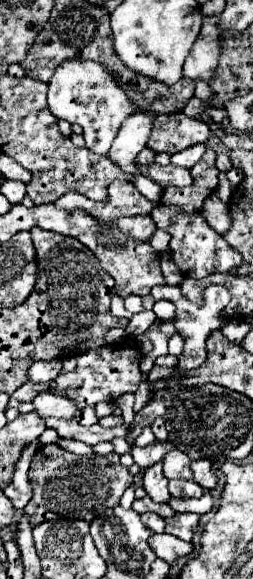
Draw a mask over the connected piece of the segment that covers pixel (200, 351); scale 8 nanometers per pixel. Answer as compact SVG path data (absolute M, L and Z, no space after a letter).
M154 286L152 288L152 296L154 300L168 300L168 302L174 302L176 304L176 320L174 320L174 326L176 326L176 332L182 336L184 340L183 354L178 357L178 370L182 372L190 372L190 370L196 370L198 366L202 366L202 362L206 360L206 348L204 348L204 342L206 338L222 328L222 318L220 318L220 312L227 305L230 300L228 298L204 298L204 305L192 304L188 302L182 292L180 292L180 286Z

